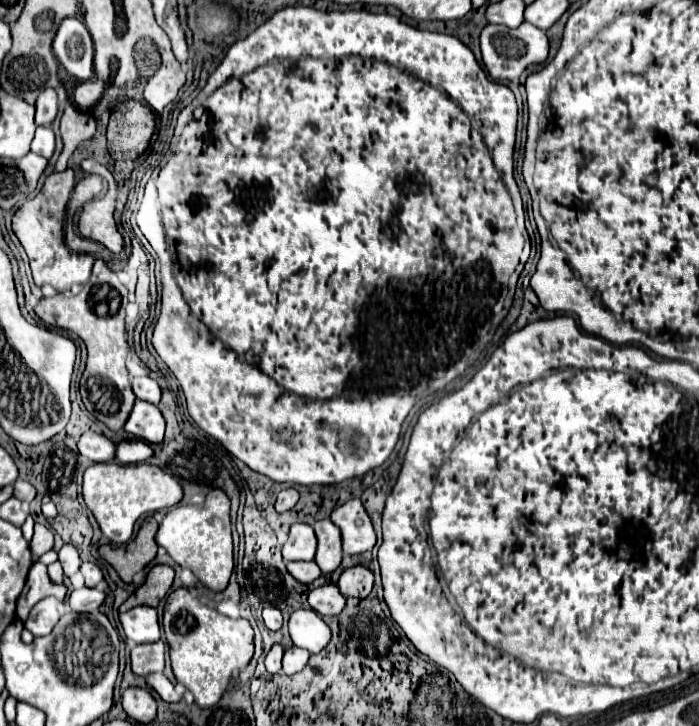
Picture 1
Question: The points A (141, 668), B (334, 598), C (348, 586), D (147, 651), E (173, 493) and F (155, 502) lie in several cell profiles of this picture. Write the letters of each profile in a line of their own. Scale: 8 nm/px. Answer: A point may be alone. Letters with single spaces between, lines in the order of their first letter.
A D
B
C
E F

